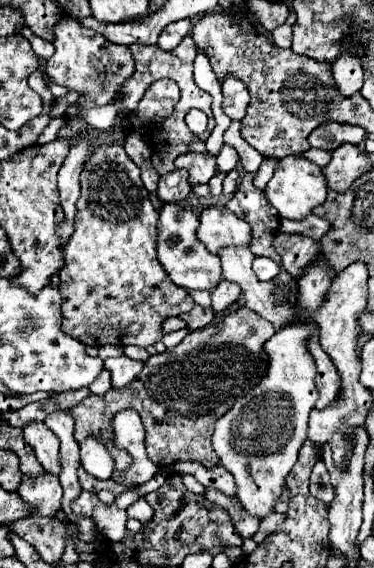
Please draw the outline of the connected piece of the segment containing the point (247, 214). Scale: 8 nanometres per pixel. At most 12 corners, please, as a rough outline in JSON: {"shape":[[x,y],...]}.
{"shape":[[245,173],[227,209],[253,229],[251,251],[279,263],[273,237],[279,213],[261,189],[255,173]]}

